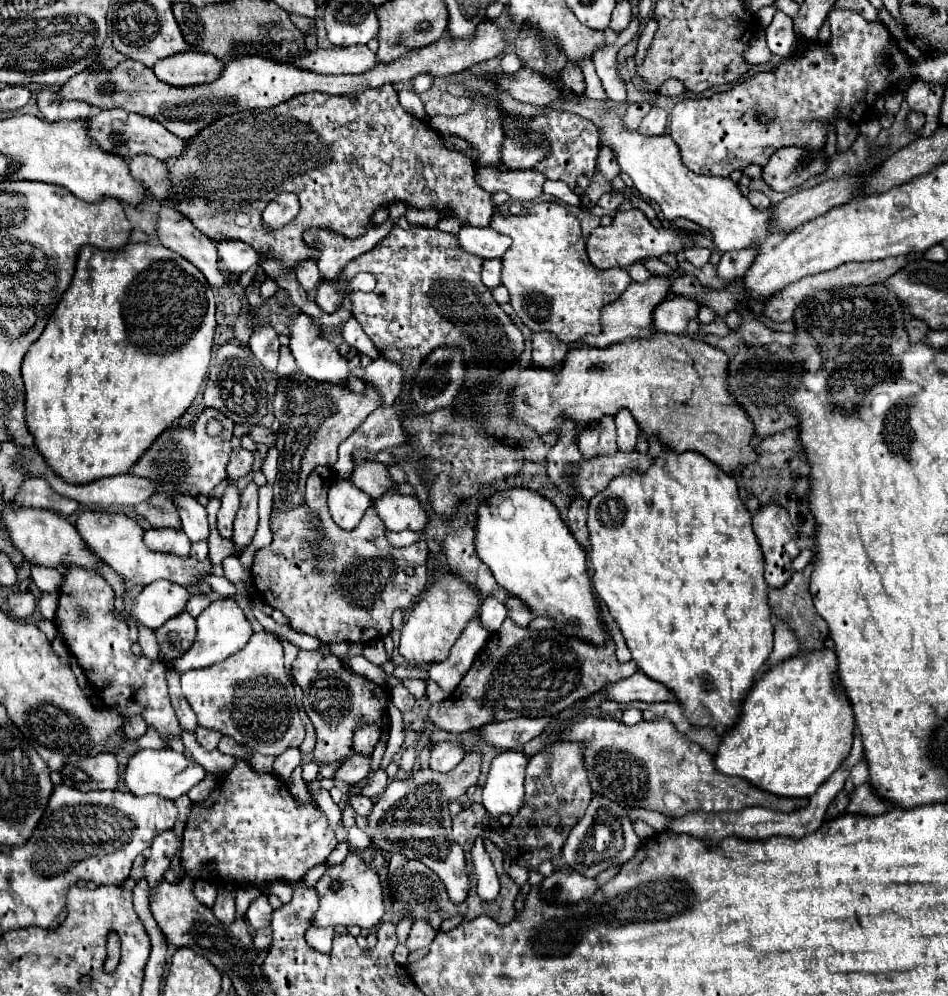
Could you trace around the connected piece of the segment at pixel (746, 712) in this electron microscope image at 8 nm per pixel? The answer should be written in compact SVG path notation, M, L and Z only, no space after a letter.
M820 648L786 658L782 664L764 672L742 704L738 724L722 738L716 766L722 774L748 778L754 786L790 798L812 796L822 782L826 782L838 766L846 760L854 738L854 712L846 696L836 692L834 678L838 672L838 658L832 648Z

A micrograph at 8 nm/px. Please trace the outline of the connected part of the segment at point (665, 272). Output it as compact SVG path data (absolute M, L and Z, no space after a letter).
M648 258L644 260L644 266L648 268L650 274L662 274L662 276L672 276L672 268L668 264L664 264L660 258Z

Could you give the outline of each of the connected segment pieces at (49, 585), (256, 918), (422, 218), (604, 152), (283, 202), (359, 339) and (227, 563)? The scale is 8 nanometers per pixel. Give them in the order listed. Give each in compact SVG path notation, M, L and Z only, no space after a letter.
M30 564L30 572L32 572L34 584L36 584L42 592L52 592L52 594L58 592L58 586L62 584L62 574L60 574L58 570Z
M260 894L248 908L246 918L250 922L252 928L266 928L270 926L270 918L272 918L272 906L268 902L266 894Z
M409 206L406 211L406 219L410 224L429 228L435 228L443 216L444 214L435 209L418 210Z
M601 148L598 155L599 172L611 183L619 174L620 167L614 156L612 156L613 153L610 148Z
M278 194L278 198L274 198L266 210L264 210L264 222L270 224L272 228L282 228L286 226L288 220L296 218L298 214L298 198L294 198L292 194Z
M350 318L350 320L342 326L342 336L344 336L344 340L346 340L352 348L358 350L358 354L366 354L366 356L370 356L372 360L374 360L376 356L380 356L380 354L378 354L378 348L366 338L364 330L358 326L358 322L356 322L354 318Z
M230 556L230 558L226 558L226 560L222 562L222 566L224 566L224 576L226 576L226 580L230 580L232 584L238 584L238 582L244 584L244 582L250 580L250 570L246 570L246 568L240 564L238 558Z

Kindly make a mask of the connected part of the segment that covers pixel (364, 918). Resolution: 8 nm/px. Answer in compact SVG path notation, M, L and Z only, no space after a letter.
M348 854L342 864L330 866L328 872L318 880L316 892L320 898L320 908L318 908L316 920L312 924L318 928L360 926L362 930L370 930L370 928L378 926L384 916L380 876L358 854Z

